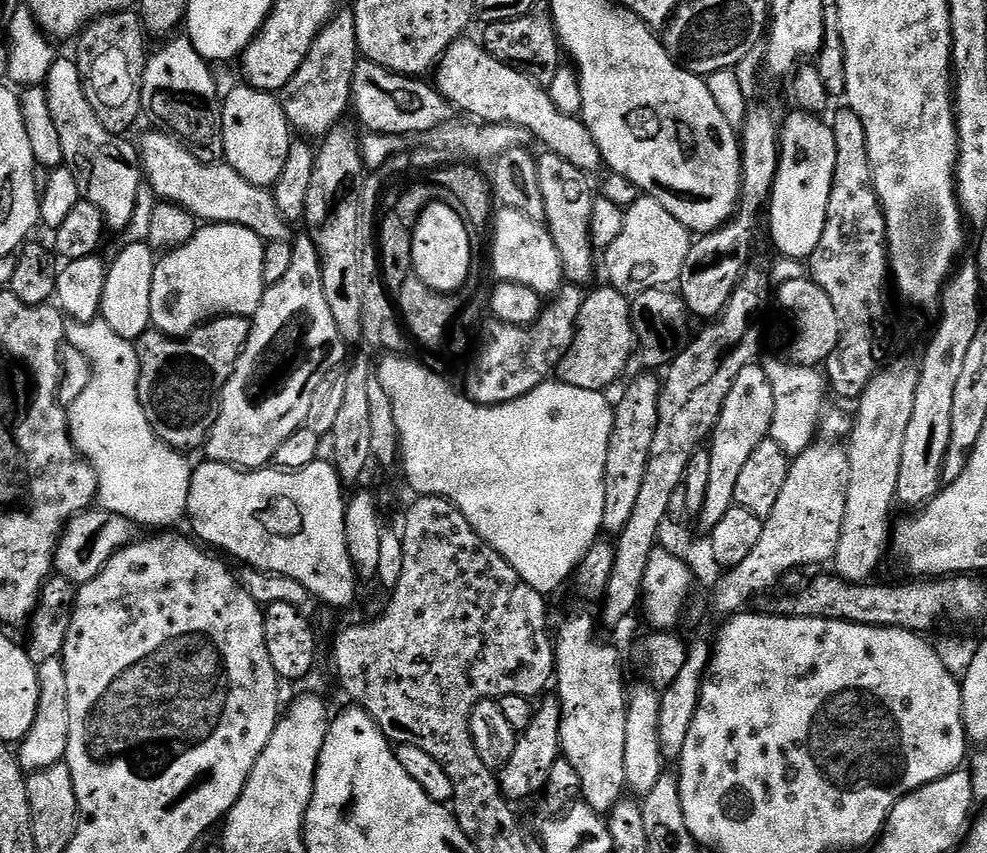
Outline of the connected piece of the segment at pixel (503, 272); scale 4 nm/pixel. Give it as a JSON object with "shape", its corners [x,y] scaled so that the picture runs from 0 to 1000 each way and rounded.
{"shape":[[[508,243],[506,247],[503,259],[498,263],[498,314],[503,318],[502,327],[537,335],[537,340],[541,340],[549,349],[562,347],[572,332],[572,326],[565,298],[565,288],[561,288],[561,279],[555,272],[554,266],[546,258],[533,256],[533,251],[529,251],[520,244]]]}

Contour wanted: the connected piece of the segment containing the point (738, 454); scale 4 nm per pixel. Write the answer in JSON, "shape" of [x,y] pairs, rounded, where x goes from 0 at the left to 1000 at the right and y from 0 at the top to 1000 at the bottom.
{"shape":[[[766,424],[757,427],[752,434],[748,434],[748,443],[744,443],[744,453],[740,453],[736,471],[732,471],[732,481],[715,521],[715,528],[719,532],[719,565],[715,569],[715,589],[711,589],[707,606],[707,613],[714,621],[727,617],[736,600],[745,592],[744,573],[752,546],[756,546],[760,532],[764,532],[768,518],[779,510],[783,490],[784,461],[776,443],[776,434]]]}

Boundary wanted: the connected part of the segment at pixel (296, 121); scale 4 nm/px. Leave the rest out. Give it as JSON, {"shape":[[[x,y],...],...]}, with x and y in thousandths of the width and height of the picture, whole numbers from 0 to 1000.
{"shape":[[[353,12],[341,13],[340,18],[332,25],[331,30],[318,45],[318,49],[314,54],[314,63],[310,63],[306,77],[302,77],[302,87],[298,87],[298,91],[294,91],[294,96],[290,96],[290,101],[282,109],[282,116],[292,140],[293,150],[308,162],[331,159],[335,150],[349,138],[349,130],[351,132],[354,130],[357,115],[357,87],[362,69],[361,32],[357,15]]]}

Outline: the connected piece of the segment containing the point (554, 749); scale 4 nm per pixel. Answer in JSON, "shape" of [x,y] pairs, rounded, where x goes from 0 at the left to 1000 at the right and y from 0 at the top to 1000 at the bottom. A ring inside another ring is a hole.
{"shape":[[[552,815],[546,822],[548,825],[544,824],[542,826],[543,836],[539,843],[539,850],[531,858],[526,859],[521,884],[505,904],[509,931],[517,939],[535,938],[538,933],[543,932],[546,934],[552,927],[554,913],[557,903],[561,899],[561,893],[565,893],[569,889],[567,879],[569,832],[567,831],[566,819],[562,815],[554,816]]]}

